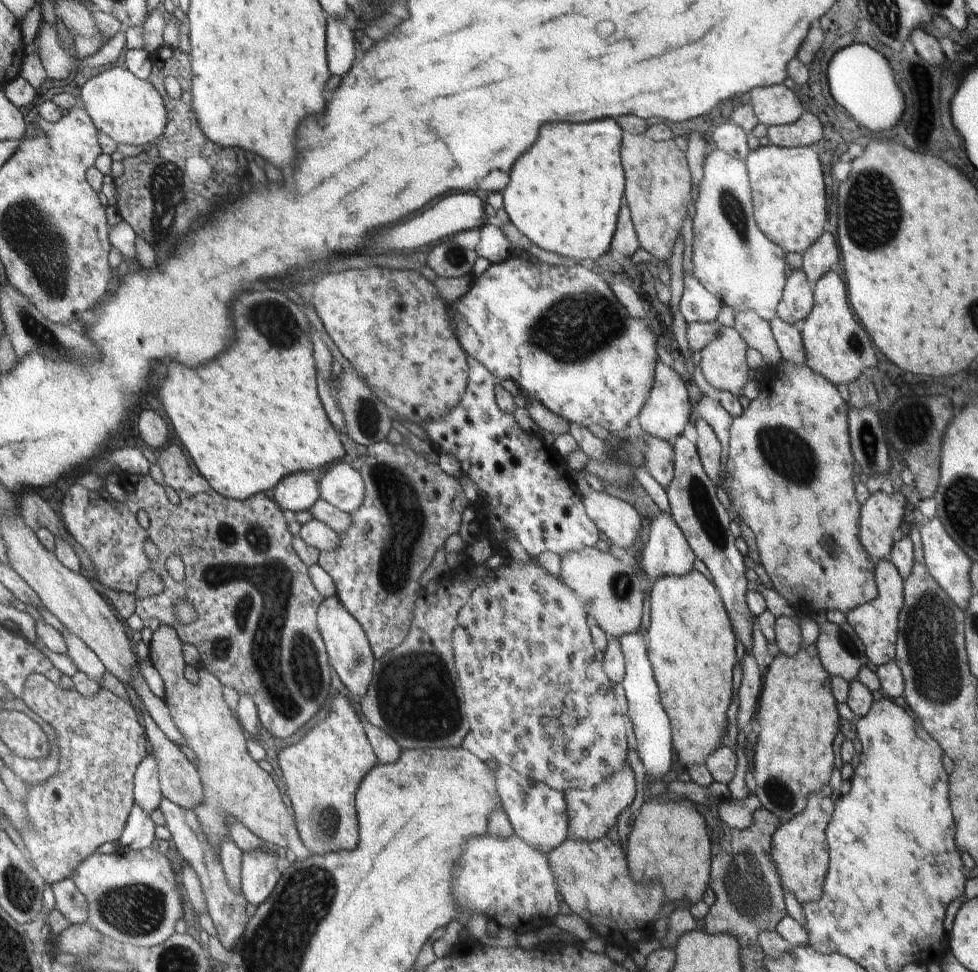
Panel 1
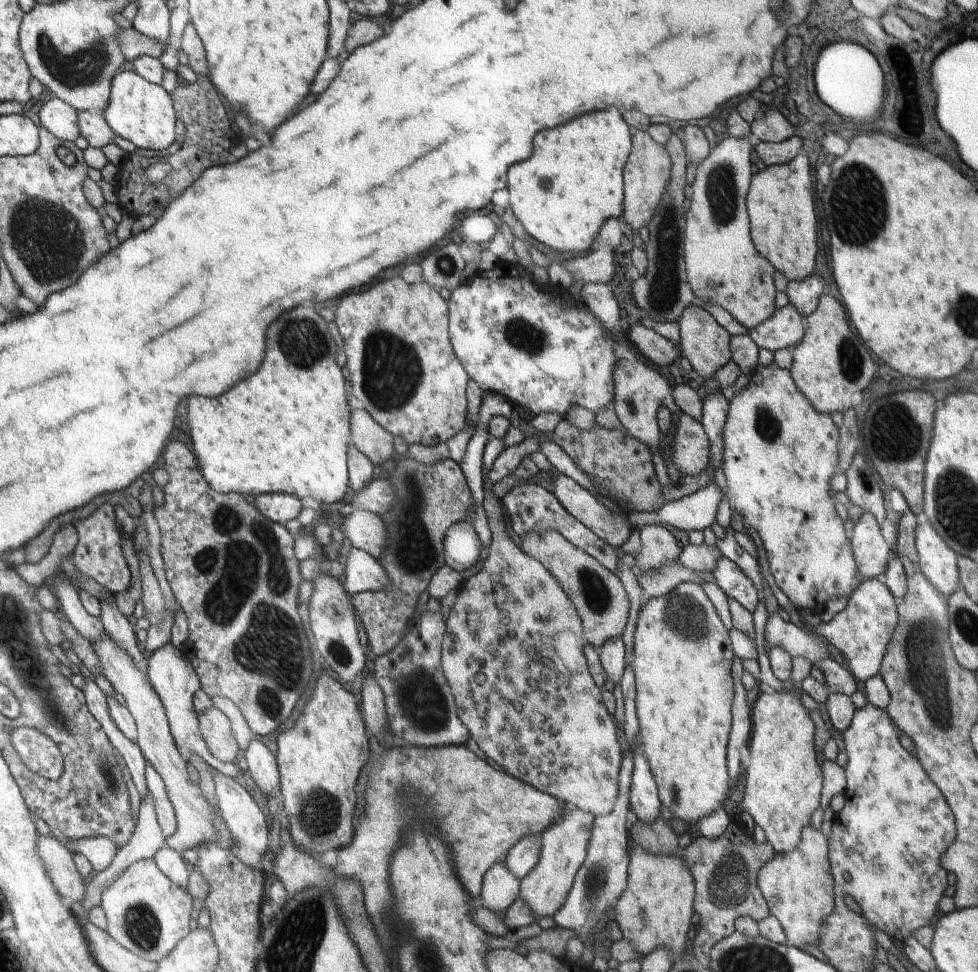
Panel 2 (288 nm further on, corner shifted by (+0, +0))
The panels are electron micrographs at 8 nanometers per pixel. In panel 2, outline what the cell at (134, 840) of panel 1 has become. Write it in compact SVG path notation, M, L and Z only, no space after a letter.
M83 678L83 682L85 682L85 686L81 688L81 694L85 698L89 714L99 722L103 736L107 736L109 746L113 746L121 754L121 758L123 758L123 762L129 770L129 776L133 780L133 786L135 786L137 794L143 798L145 794L149 794L147 786L145 786L145 766L147 766L147 762L143 760L139 748L133 742L129 742L127 738L123 738L121 732L115 728L115 724L113 724L113 720L109 718L109 712L107 712L105 696L97 688L97 684L89 678Z

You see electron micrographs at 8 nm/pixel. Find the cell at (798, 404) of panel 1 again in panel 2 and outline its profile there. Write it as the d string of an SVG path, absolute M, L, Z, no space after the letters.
M775 362L767 364L767 366L761 366L757 364L755 366L755 372L749 376L749 382L747 386L733 394L733 398L729 400L729 412L727 412L727 418L725 418L725 424L723 424L723 476L725 476L725 484L727 484L727 502L729 502L729 508L731 508L731 514L733 510L741 516L741 522L743 526L749 530L753 528L765 548L765 556L767 556L767 566L769 566L769 572L771 576L775 578L775 584L777 588L795 604L797 610L813 610L817 602L825 604L827 600L831 600L833 596L841 596L845 600L849 600L849 594L859 586L857 584L857 564L853 560L853 550L851 550L851 542L847 540L847 532L843 532L843 522L837 518L835 514L835 502L839 500L833 492L829 492L829 478L833 474L837 474L837 442L839 442L839 430L831 424L831 418L827 414L819 414L813 410L811 402L805 400L805 396L799 392L799 388L793 384L791 380L791 372L789 370L781 370Z

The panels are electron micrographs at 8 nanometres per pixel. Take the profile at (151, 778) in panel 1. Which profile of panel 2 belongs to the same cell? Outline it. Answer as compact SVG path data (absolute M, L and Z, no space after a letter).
M165 644L161 646L159 650L155 650L149 660L147 660L147 678L149 678L149 684L153 688L153 692L157 694L161 706L163 706L163 712L165 712L165 718L167 718L167 724L169 724L169 732L171 732L171 738L173 738L173 744L177 748L177 752L181 754L181 758L189 758L189 756L199 756L199 760L203 760L209 768L215 768L219 774L227 776L227 778L237 778L241 776L241 768L237 764L223 764L223 762L217 762L209 752L207 752L207 746L205 742L201 740L201 734L199 734L199 722L197 722L197 714L193 710L193 694L201 690L201 684L199 680L195 678L195 672L193 668L189 666L189 660L183 658L181 650L173 648L173 644Z

